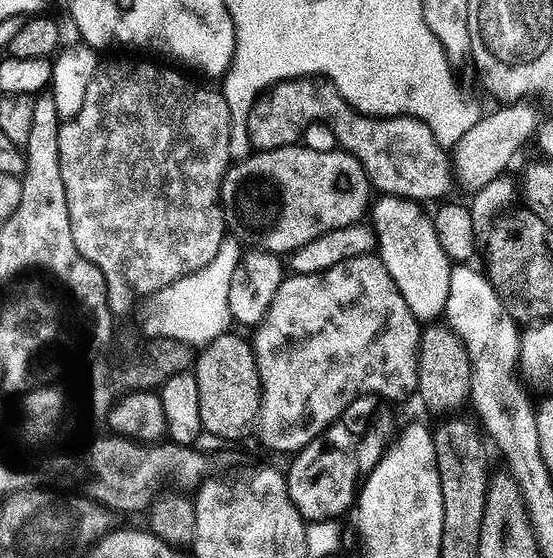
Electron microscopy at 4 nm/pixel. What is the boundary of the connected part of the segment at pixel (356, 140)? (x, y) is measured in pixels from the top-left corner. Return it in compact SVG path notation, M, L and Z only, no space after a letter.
M290 79L278 81L276 85L258 97L257 102L251 107L247 119L247 131L254 150L278 149L284 145L296 145L302 140L301 132L312 121L326 121L329 124L330 131L337 136L336 144L355 159L359 159L370 186L378 194L390 197L408 197L409 200L418 203L433 200L433 202L436 202L446 196L444 193L455 183L451 168L451 157L435 139L435 135L431 135L431 127L427 127L427 123L423 123L414 117L369 117L366 113L360 113L358 109L352 109L332 85L328 83L316 85L313 81L316 80Z

